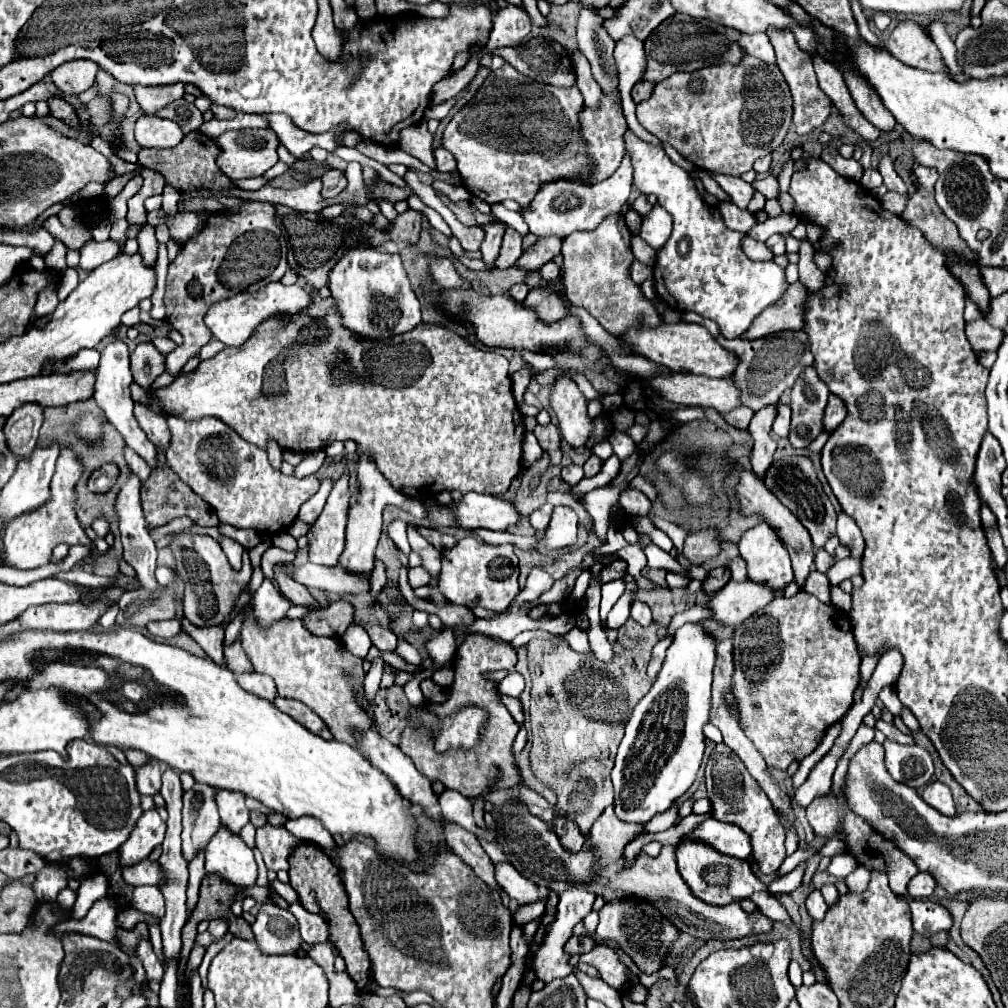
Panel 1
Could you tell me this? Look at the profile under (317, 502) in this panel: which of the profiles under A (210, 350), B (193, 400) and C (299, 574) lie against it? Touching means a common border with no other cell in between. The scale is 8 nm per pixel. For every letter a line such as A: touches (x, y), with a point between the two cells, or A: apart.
A: apart
B: apart
C: apart

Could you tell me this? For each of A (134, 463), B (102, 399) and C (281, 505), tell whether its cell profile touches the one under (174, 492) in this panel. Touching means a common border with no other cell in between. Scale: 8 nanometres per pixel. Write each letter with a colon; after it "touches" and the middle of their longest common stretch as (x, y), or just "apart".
A: touches (147, 479)
B: touches (158, 461)
C: touches (190, 487)

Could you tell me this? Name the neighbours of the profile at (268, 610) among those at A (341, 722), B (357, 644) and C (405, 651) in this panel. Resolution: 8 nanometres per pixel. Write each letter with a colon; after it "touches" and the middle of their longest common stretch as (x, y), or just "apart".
A: touches (256, 618)
B: apart
C: apart

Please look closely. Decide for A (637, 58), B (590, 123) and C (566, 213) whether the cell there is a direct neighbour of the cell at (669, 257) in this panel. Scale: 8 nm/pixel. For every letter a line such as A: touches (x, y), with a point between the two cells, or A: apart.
A: touches (643, 139)
B: touches (623, 142)
C: touches (631, 167)

